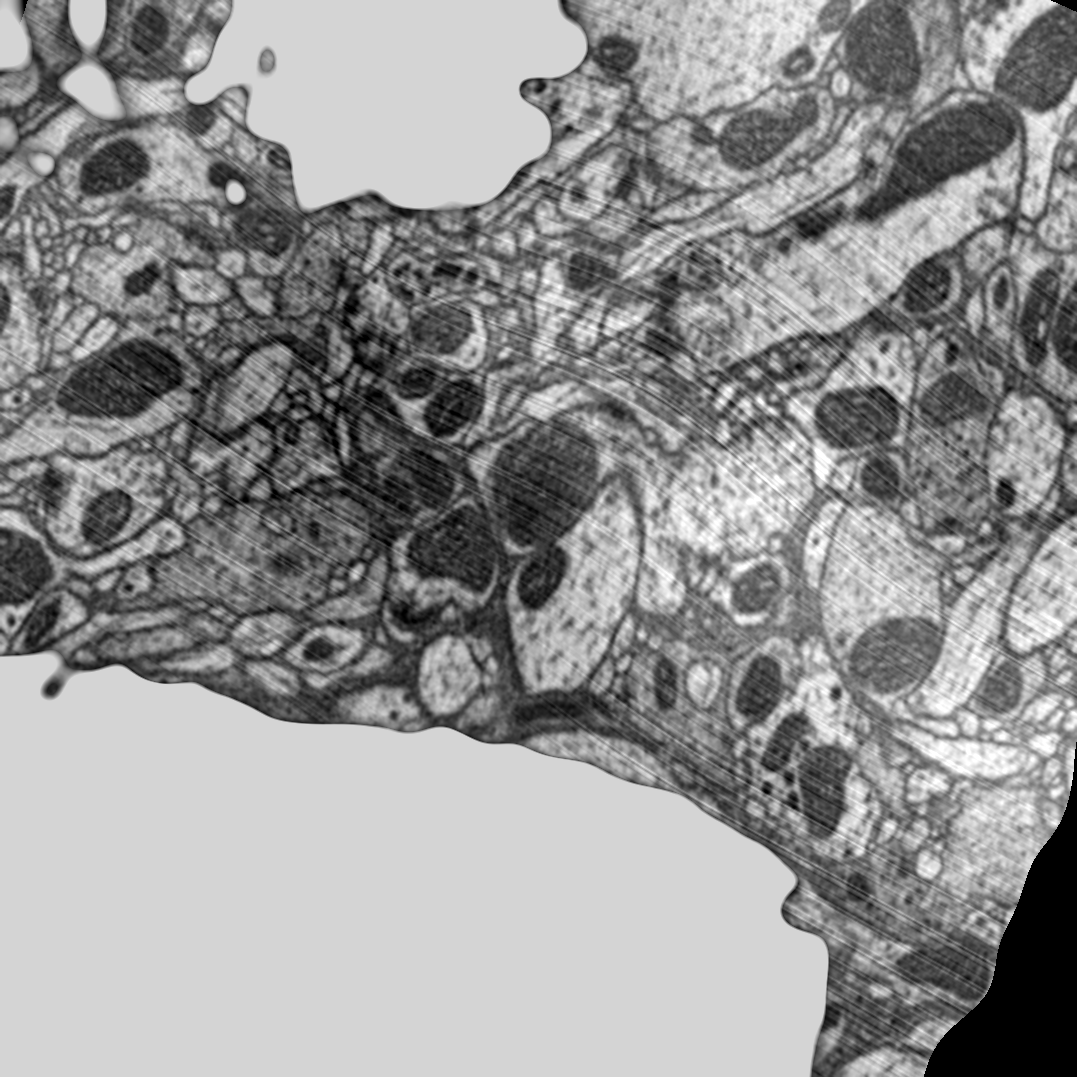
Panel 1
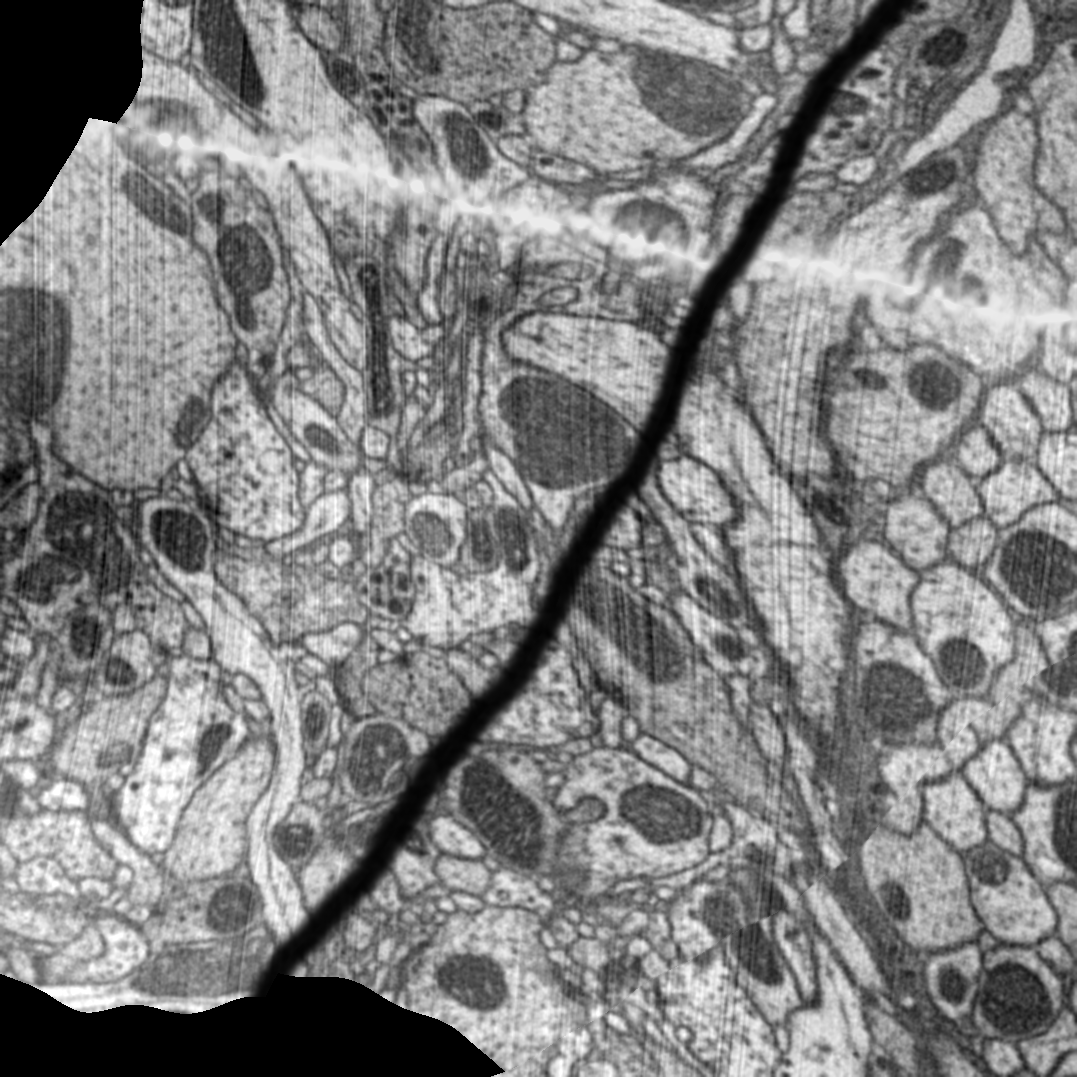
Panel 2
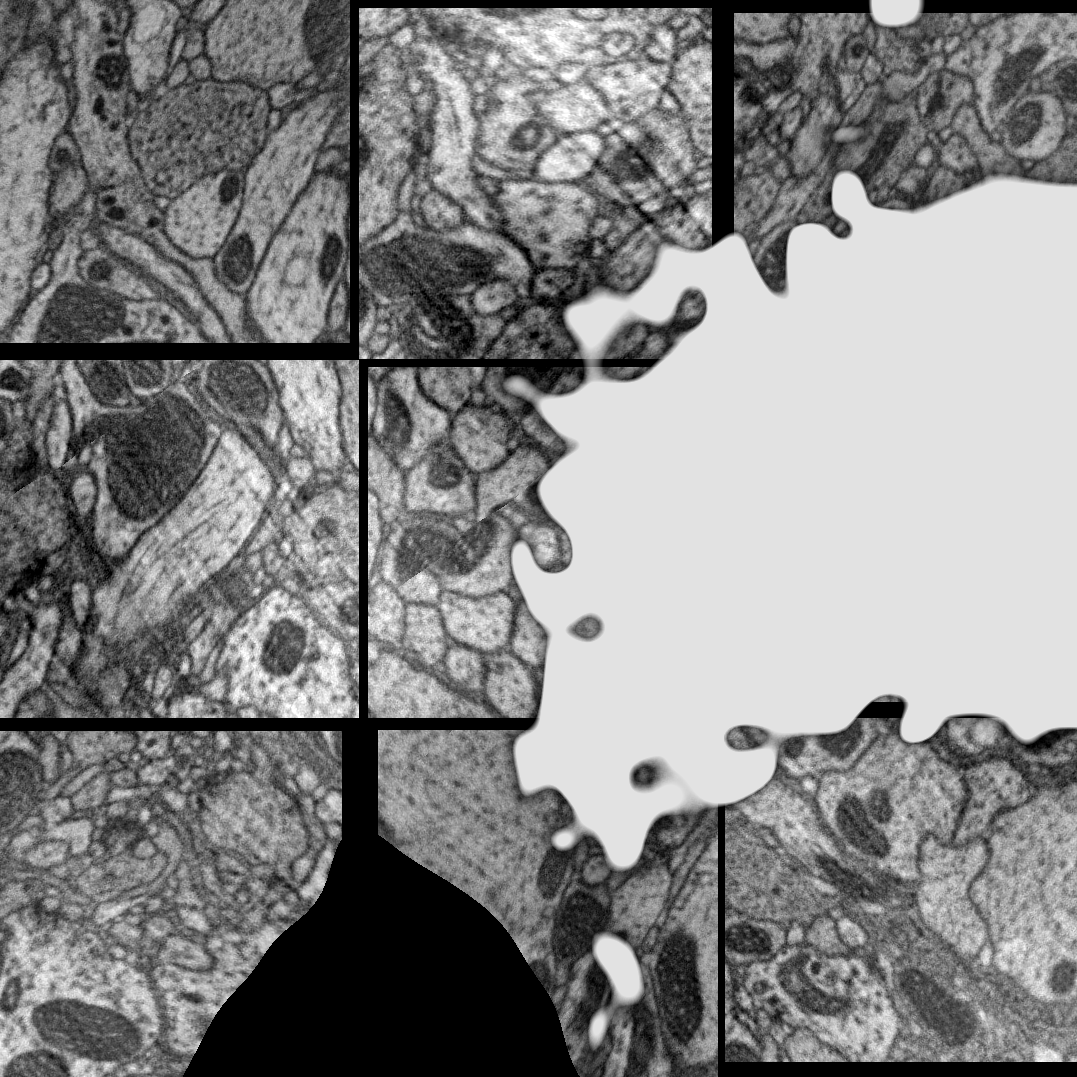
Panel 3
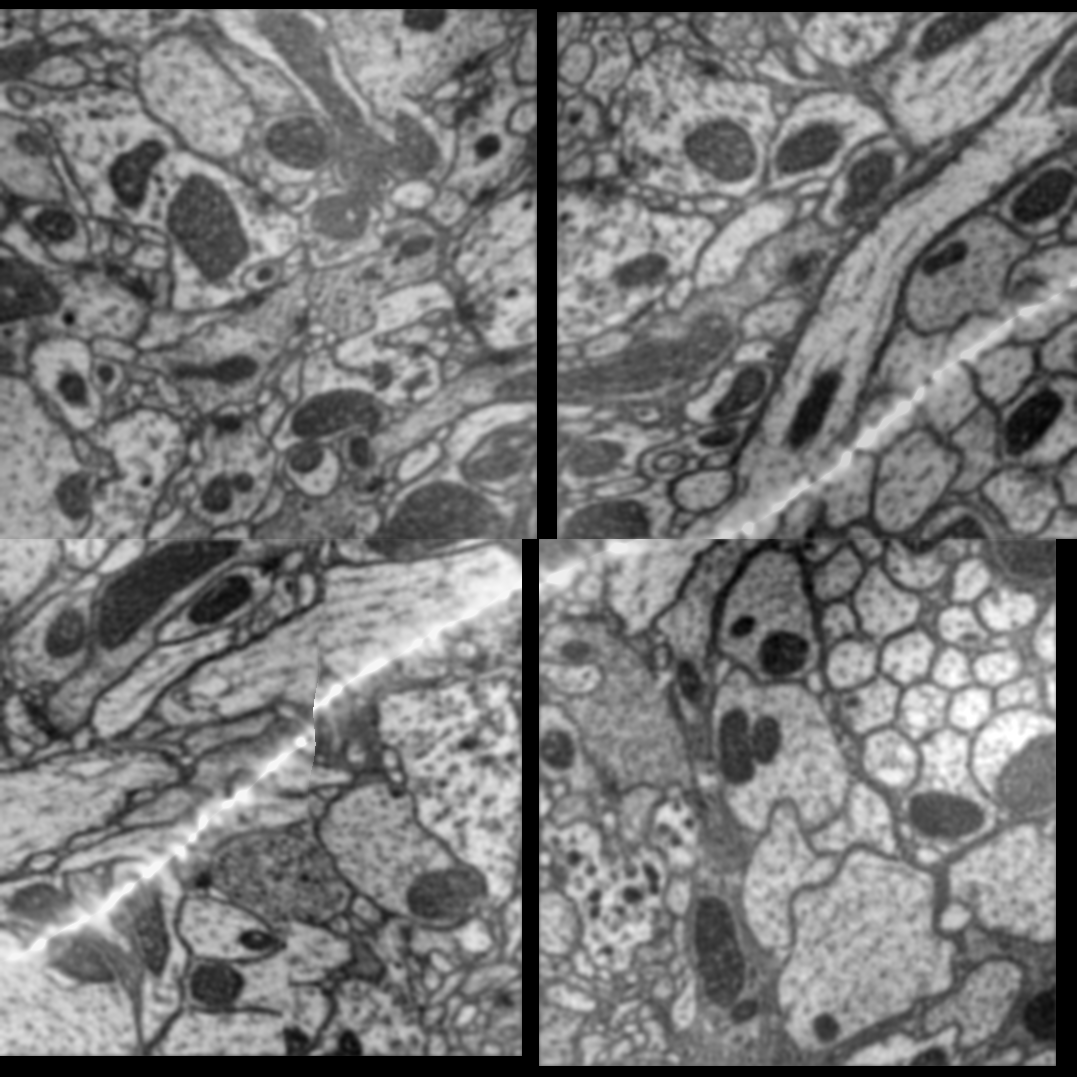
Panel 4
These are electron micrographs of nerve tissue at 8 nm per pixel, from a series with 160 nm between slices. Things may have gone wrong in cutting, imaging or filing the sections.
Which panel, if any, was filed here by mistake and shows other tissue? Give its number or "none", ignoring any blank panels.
none

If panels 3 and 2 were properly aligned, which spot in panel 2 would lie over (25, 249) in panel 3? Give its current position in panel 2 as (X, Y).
(268, 2)

